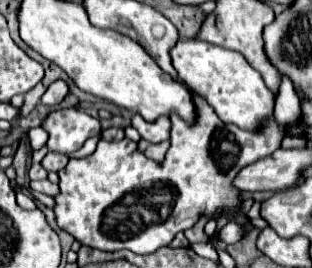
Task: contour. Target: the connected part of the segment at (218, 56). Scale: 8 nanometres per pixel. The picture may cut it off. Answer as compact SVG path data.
M178 40L172 46L170 56L180 78L196 94L206 98L224 122L234 122L244 130L256 130L274 112L274 94L270 94L258 70L254 70L242 54L202 40Z

